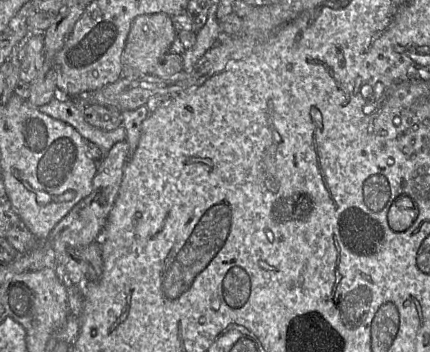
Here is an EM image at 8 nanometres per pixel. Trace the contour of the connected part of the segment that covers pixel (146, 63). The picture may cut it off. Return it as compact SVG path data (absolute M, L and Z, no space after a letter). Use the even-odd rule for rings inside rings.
M165 13L144 14L135 18L121 56L122 77L136 79L153 74L160 59L169 52L178 34L172 16Z

